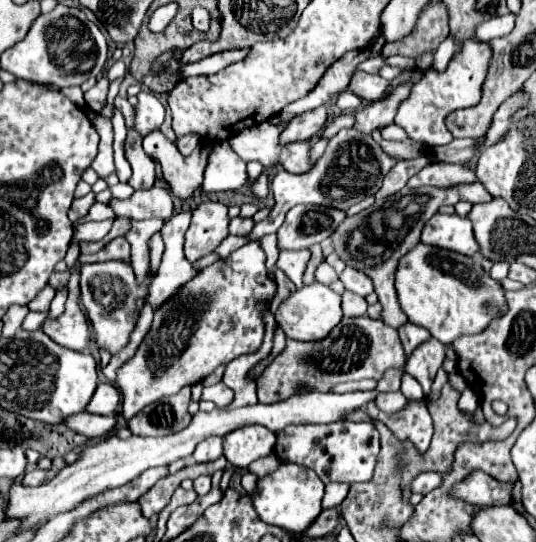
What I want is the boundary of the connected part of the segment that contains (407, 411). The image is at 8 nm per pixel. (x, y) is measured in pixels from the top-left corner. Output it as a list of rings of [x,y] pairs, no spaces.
[[[371,400],[369,406],[365,406],[365,408],[371,418],[385,422],[399,440],[413,442],[421,452],[425,452],[429,448],[433,424],[431,424],[431,416],[427,412],[425,402],[409,402],[395,414],[387,414],[387,412],[379,410],[375,400]]]

